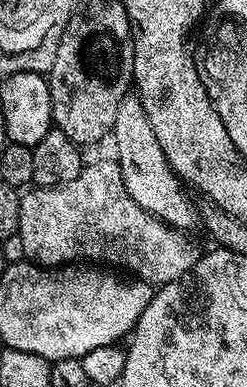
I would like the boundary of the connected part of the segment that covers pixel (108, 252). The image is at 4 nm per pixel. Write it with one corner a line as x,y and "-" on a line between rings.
111,158
88,163
77,178
61,186
32,187
24,191
19,205
19,236
24,254
28,261
40,266
102,262
116,269
128,268
131,271
128,273
138,279
152,286
162,286
183,277
201,255
201,248
187,237
190,235
141,210
141,206
129,198
119,165

